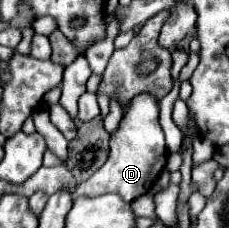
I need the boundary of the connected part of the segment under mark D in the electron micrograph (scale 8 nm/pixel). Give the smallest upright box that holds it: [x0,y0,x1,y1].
[73,95,167,203]

